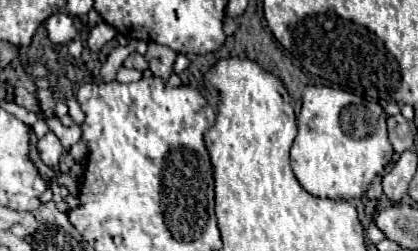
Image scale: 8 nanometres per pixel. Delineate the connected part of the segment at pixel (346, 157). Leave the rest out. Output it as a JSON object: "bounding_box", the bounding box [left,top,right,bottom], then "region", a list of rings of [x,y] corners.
{"bounding_box":[291,86,395,200],"region":[[[307,86],[302,95],[302,107],[297,118],[299,132],[291,148],[291,166],[299,184],[309,194],[319,198],[333,198],[333,200],[363,198],[375,176],[383,172],[385,164],[395,154],[387,138],[387,114],[383,120],[381,112],[383,110],[379,106],[371,102],[367,104],[365,98],[355,96],[339,86]]]}

